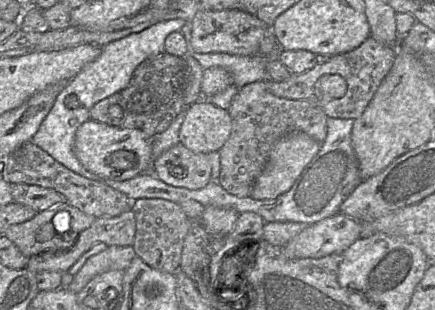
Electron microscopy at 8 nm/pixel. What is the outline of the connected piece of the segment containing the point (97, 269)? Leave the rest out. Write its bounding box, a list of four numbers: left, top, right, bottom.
[67,246,135,294]

